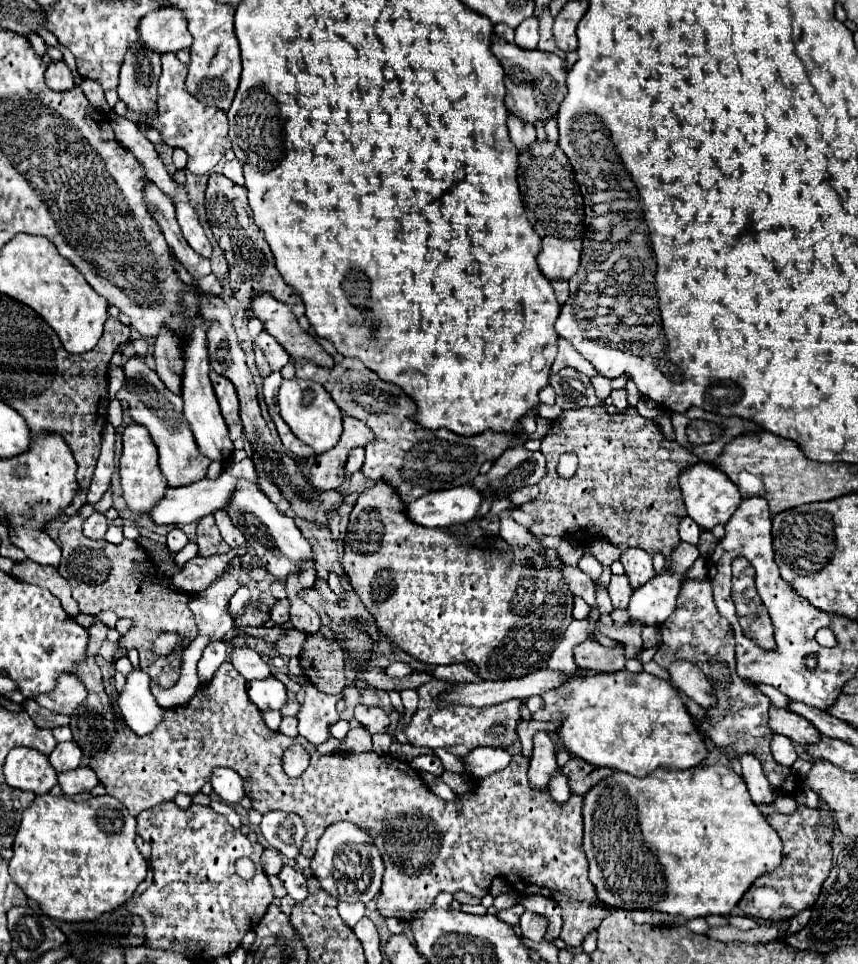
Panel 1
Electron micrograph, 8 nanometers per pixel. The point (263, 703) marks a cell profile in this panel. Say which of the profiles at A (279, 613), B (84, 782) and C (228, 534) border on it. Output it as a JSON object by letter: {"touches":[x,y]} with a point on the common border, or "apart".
{"A":"apart","B":"apart","C":"apart"}

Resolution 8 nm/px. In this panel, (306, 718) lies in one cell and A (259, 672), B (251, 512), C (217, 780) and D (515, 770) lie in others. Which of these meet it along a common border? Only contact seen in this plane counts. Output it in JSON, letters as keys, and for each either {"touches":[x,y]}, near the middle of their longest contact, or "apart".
{"A":"apart","B":"apart","C":"apart","D":{"touches":[306,739]}}

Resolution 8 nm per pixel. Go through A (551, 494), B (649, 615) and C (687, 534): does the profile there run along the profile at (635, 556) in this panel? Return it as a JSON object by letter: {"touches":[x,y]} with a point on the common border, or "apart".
{"A":{"touches":[638,547]},"B":{"touches":[645,582]},"C":"apart"}

